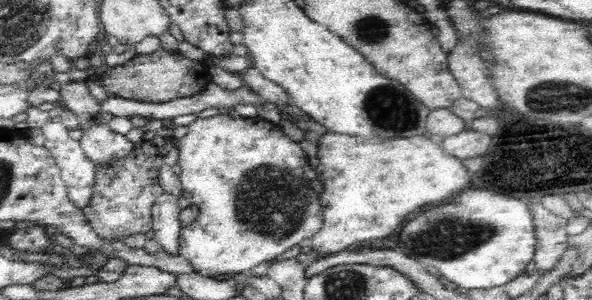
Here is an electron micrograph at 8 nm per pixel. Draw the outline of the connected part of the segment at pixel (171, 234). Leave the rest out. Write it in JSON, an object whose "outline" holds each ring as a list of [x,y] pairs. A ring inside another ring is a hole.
{"outline":[[[162,193],[151,208],[154,238],[169,254],[177,255],[177,238],[183,227],[177,197]]]}

